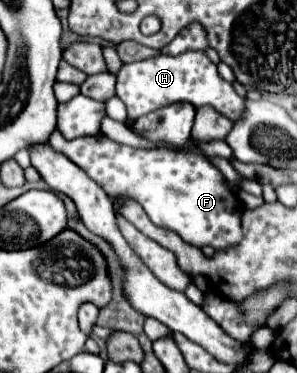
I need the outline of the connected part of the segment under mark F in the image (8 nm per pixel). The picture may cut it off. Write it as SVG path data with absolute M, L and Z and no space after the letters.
M58 130L50 136L50 146L80 166L108 196L126 194L134 198L156 226L174 230L192 246L214 246L222 250L242 240L240 216L244 206L224 184L220 170L198 148L190 152L174 152L168 148L134 150L106 136L64 140Z

